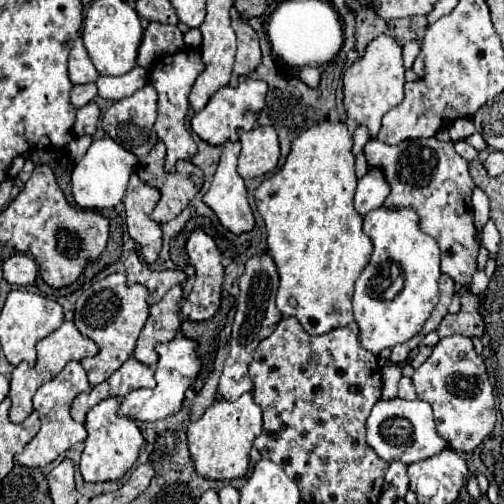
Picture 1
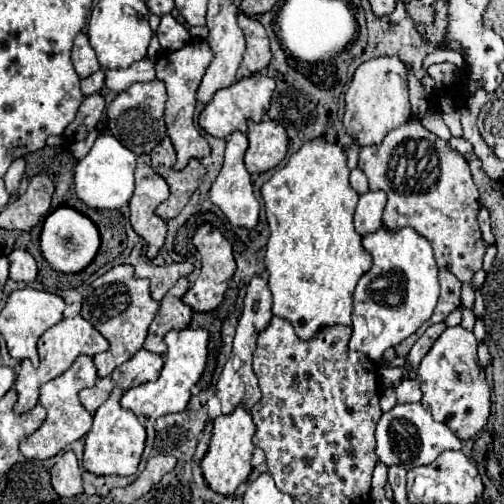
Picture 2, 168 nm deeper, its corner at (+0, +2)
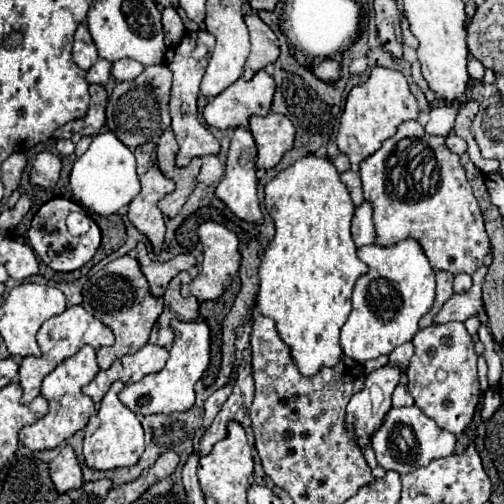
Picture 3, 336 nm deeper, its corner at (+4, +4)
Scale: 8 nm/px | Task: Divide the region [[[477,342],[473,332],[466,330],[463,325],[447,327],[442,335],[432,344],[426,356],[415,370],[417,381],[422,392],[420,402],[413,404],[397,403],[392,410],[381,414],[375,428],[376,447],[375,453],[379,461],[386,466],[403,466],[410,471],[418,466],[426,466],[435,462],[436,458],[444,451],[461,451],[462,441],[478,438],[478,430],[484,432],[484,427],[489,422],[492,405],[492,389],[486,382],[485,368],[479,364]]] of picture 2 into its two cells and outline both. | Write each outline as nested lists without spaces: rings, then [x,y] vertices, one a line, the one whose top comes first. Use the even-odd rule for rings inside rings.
[[[462,324],[447,327],[415,370],[422,392],[420,404],[436,422],[446,424],[460,441],[478,438],[478,430],[484,432],[491,416],[492,389],[486,382],[485,368],[479,364],[478,346],[473,332],[464,329]]]
[[[399,404],[381,414],[375,428],[375,453],[386,466],[403,466],[410,471],[418,466],[435,462],[444,451],[461,451],[462,441],[442,422],[436,422],[432,414],[420,404]]]

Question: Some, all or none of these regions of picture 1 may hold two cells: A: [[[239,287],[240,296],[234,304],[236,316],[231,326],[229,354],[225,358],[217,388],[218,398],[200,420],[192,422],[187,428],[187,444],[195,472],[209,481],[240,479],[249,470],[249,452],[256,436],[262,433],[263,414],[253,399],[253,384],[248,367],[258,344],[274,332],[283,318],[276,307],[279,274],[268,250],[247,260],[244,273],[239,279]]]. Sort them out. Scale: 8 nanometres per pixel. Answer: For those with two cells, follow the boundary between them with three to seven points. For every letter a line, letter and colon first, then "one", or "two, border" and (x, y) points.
A: two, border (251, 391), (245, 392), (235, 399), (218, 397)

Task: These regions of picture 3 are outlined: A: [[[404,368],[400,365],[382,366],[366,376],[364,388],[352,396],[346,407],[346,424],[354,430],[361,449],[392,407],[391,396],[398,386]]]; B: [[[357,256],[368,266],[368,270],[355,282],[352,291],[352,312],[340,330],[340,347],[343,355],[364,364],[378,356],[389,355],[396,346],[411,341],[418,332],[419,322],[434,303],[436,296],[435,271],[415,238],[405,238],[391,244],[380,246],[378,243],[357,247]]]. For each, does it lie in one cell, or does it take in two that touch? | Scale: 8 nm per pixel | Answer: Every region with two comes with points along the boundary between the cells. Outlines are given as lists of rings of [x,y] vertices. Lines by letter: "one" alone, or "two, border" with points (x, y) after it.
A: one
B: one

